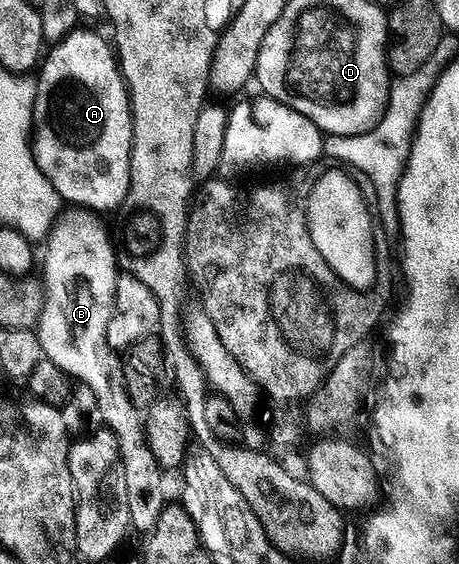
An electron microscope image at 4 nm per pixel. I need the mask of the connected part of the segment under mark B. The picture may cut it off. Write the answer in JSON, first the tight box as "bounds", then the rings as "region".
{"bounds":[36,207,165,532],"region":[[[81,207],[63,212],[50,228],[45,238],[46,258],[41,258],[40,273],[44,282],[42,313],[38,316],[36,332],[40,339],[43,358],[63,369],[67,376],[81,385],[87,386],[97,399],[97,418],[101,424],[113,431],[117,440],[121,462],[124,463],[125,489],[128,491],[128,507],[131,526],[137,531],[151,532],[165,509],[164,471],[158,460],[152,455],[150,445],[146,441],[146,428],[143,412],[133,403],[127,393],[124,361],[114,354],[115,346],[110,336],[110,320],[114,315],[114,296],[118,287],[120,266],[116,256],[116,245],[112,233],[106,230],[97,212]]]}

